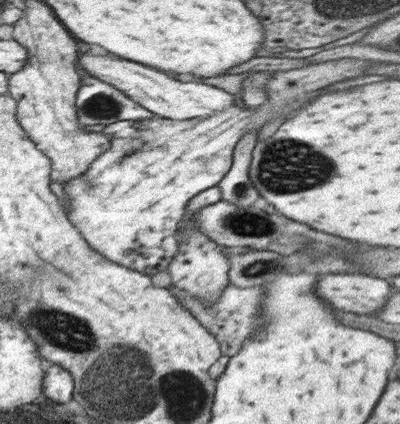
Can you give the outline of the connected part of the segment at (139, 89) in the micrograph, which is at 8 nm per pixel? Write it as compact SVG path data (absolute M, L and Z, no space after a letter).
M84 53L79 63L77 58L77 64L78 70L84 70L84 72L90 73L93 77L99 78L108 84L111 84L114 88L121 90L126 96L129 96L132 100L135 100L140 104L140 106L153 112L156 117L171 118L172 120L190 120L199 115L204 116L204 114L226 110L227 108L232 108L236 105L236 100L232 94L216 86L202 83L200 80L174 80L174 78L168 78L164 72L152 70L152 68L148 68L148 66L142 66L142 64L128 62L128 60L124 58L116 59L110 58L110 56L96 56Z

